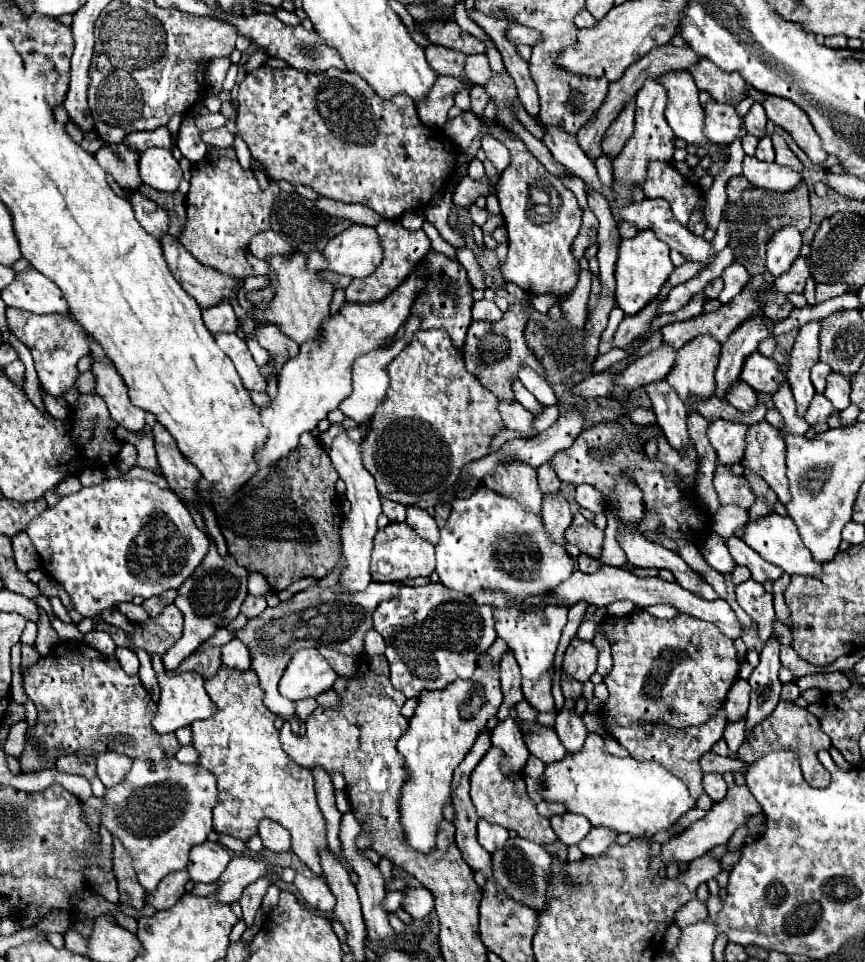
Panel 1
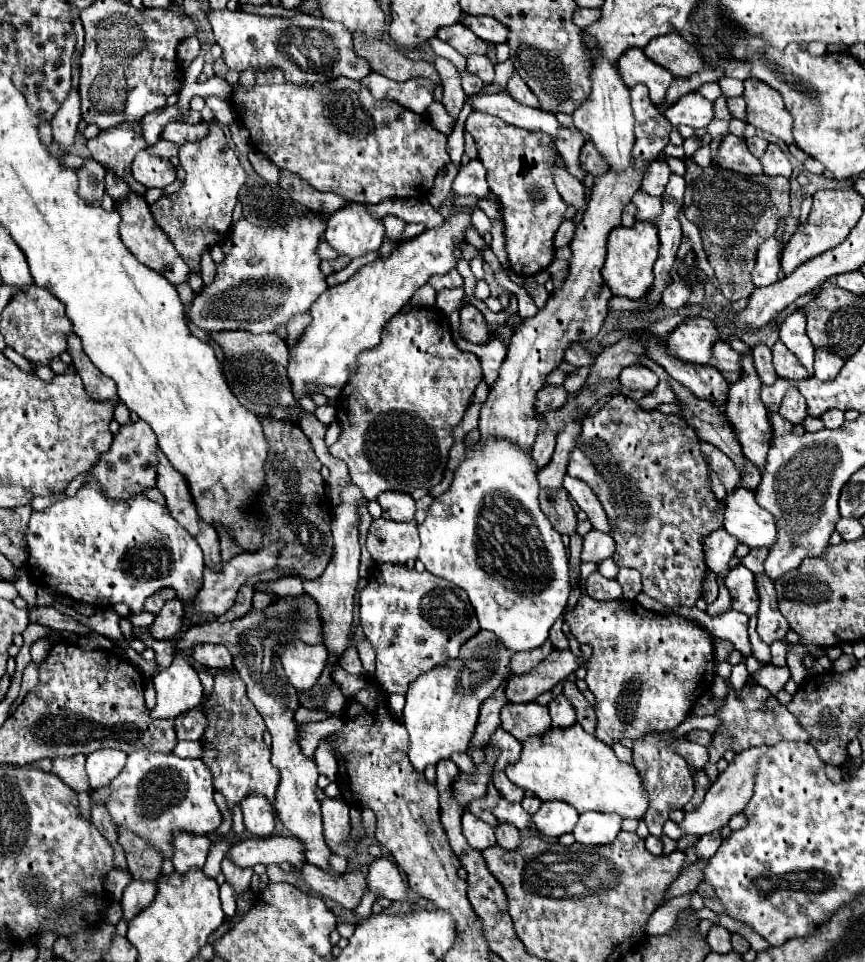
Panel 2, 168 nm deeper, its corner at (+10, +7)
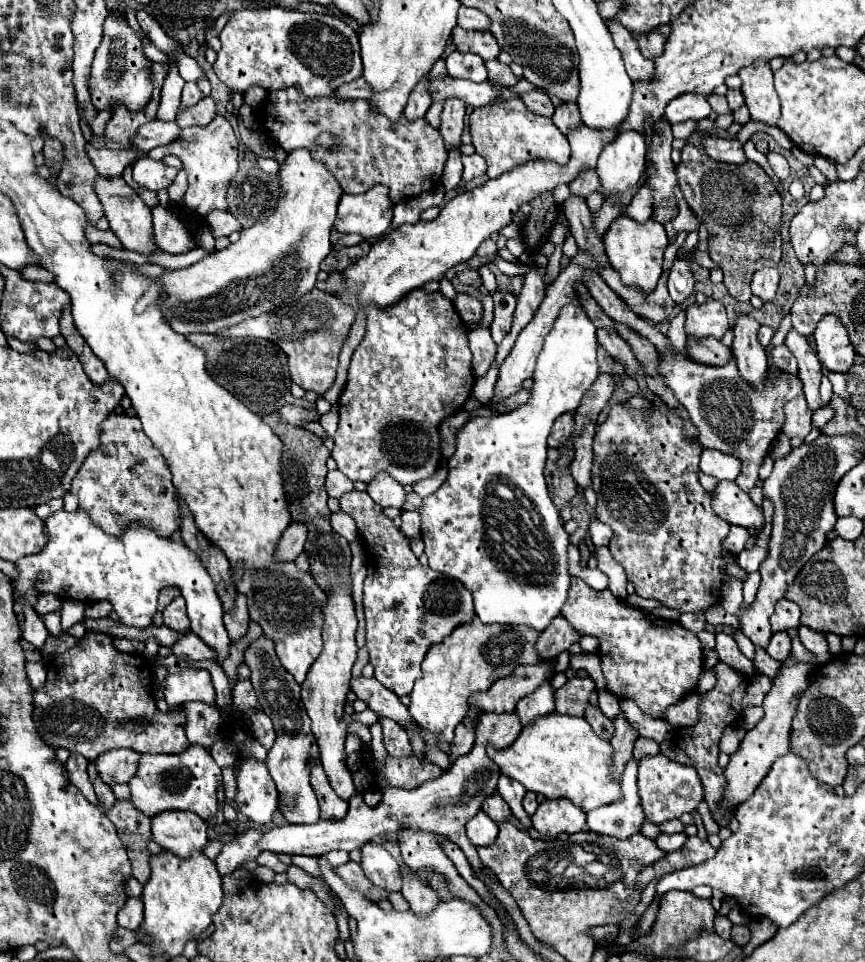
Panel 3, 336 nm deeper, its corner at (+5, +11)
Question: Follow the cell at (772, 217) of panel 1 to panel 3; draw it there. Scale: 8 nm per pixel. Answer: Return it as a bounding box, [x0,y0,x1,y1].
[677,145,781,301]

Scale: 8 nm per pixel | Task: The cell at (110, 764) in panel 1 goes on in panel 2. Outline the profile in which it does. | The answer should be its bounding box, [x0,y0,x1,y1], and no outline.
[86,749,126,787]

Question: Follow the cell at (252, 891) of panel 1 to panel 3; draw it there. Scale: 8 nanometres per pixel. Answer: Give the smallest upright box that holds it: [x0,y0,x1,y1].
[215,829,261,873]

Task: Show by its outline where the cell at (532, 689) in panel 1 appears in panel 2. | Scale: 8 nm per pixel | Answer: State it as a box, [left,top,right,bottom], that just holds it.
[512,639,554,675]

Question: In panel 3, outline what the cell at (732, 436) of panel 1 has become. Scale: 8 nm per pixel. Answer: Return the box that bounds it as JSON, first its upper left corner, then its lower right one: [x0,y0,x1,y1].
[699,449,741,481]

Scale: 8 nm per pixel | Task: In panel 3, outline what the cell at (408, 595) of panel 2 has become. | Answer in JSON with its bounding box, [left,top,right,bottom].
[341,491,475,695]

